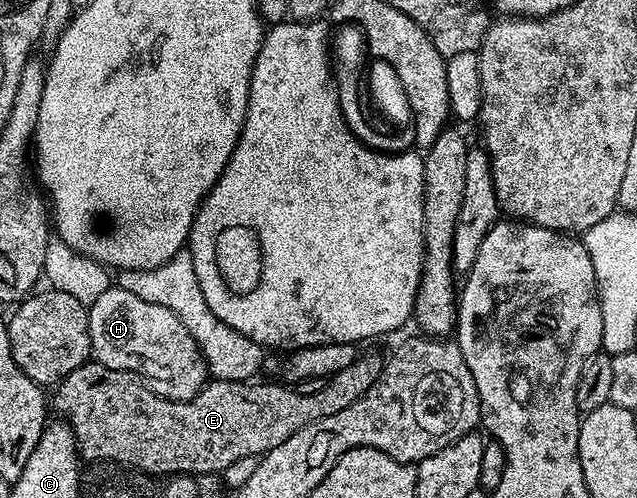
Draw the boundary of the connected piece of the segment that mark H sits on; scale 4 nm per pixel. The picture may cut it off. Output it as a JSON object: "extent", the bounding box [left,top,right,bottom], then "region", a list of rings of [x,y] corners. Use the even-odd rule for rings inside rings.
{"extent":[88,285,207,399],"region":[[[111,285],[88,307],[88,314],[93,358],[108,369],[141,372],[166,399],[191,399],[206,386],[207,359],[180,317],[164,305],[141,300],[135,293]]]}

